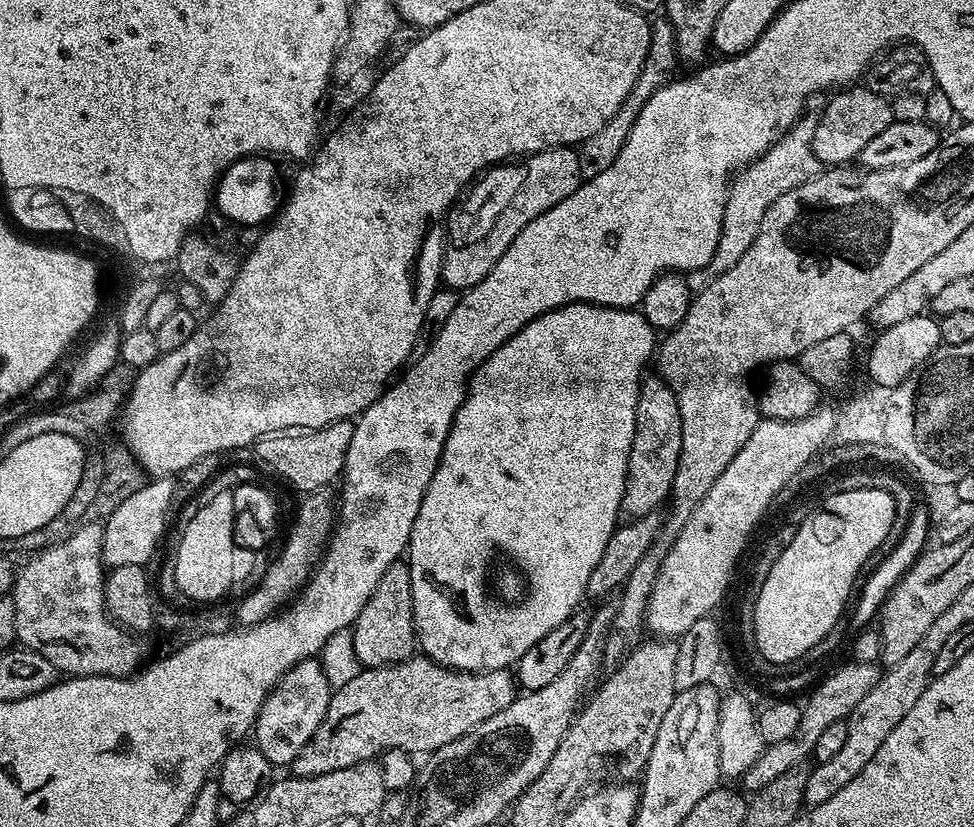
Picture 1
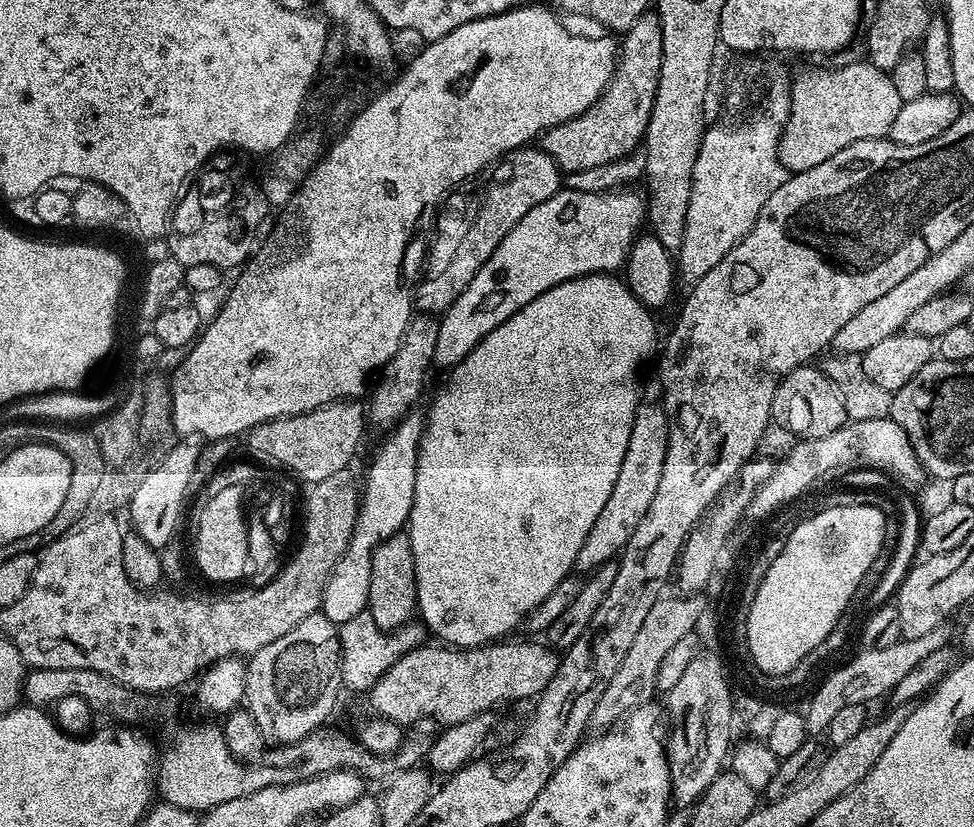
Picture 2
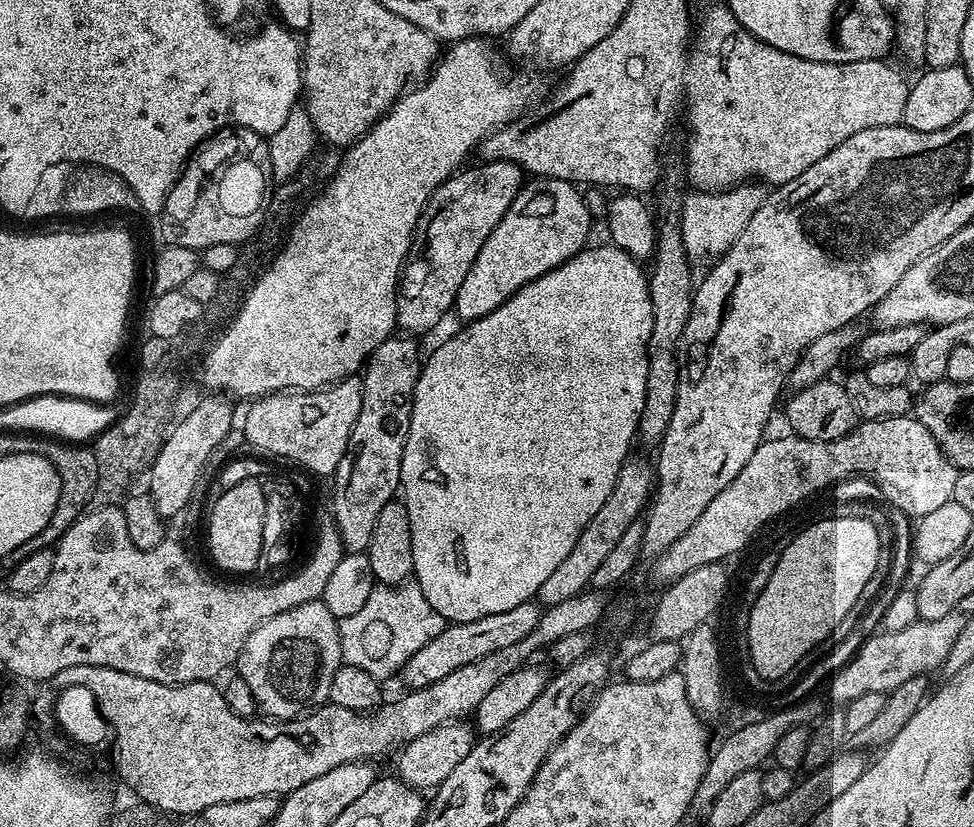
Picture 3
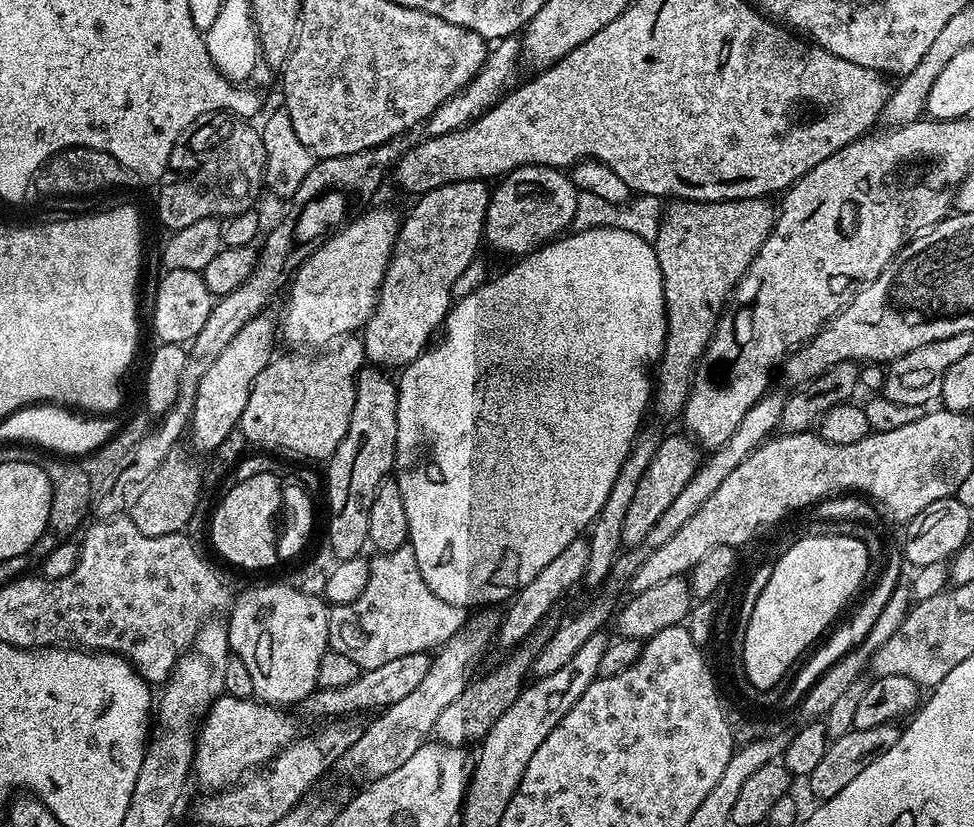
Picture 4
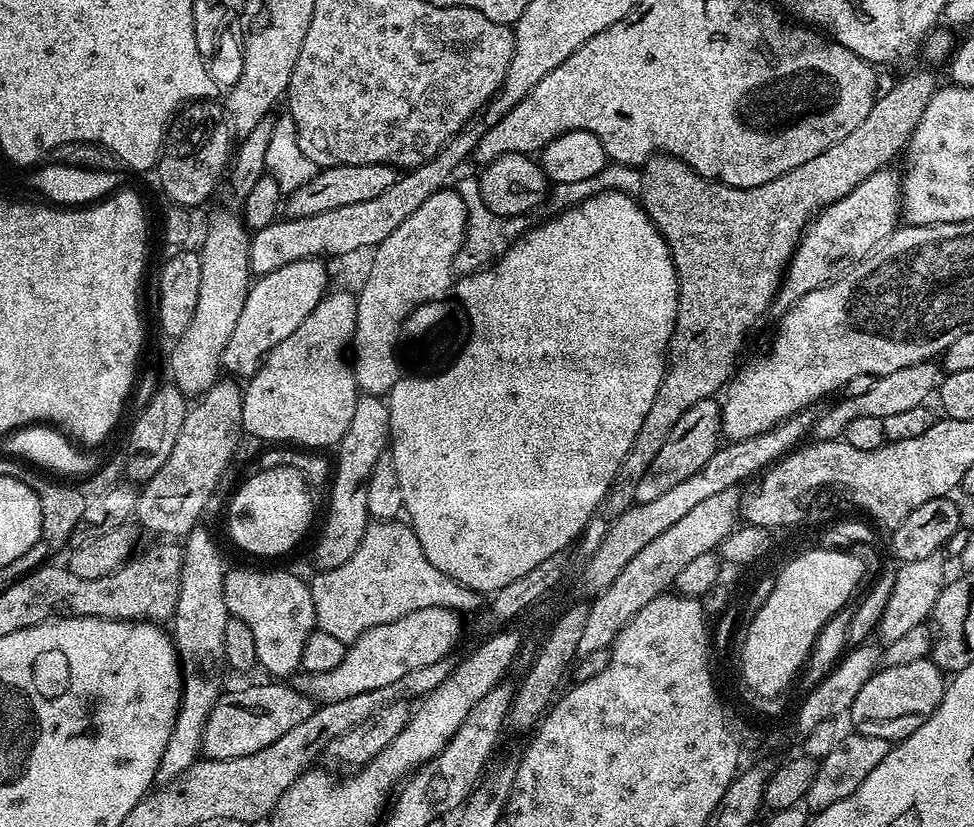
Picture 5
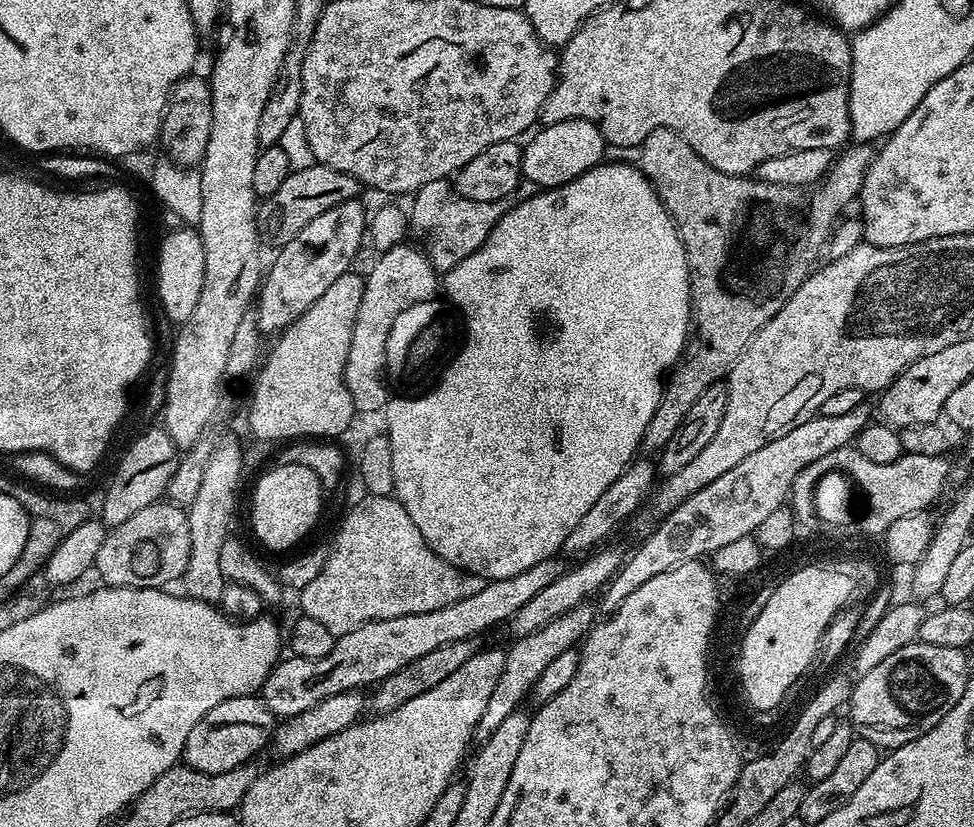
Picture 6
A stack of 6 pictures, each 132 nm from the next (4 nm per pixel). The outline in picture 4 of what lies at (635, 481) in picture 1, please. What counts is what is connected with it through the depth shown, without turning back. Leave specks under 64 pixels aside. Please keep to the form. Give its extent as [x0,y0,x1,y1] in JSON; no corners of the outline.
[498,538,590,650]

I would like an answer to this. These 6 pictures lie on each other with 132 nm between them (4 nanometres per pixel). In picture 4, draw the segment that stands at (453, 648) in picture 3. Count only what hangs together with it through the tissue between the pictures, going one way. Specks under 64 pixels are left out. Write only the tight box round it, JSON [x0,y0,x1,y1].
[302,652,430,716]

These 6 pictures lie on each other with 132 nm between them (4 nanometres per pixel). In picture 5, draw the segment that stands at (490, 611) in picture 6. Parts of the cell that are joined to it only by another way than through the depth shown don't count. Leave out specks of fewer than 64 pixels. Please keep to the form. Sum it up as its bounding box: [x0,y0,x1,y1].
[294,608,462,704]

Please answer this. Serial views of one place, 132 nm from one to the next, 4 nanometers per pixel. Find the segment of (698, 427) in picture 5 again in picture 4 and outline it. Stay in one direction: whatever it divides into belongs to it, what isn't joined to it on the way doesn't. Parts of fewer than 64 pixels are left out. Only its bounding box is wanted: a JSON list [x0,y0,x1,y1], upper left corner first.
[622,435,701,549]

